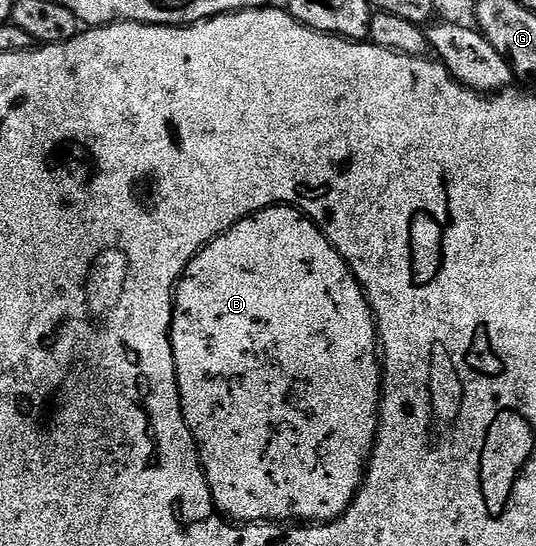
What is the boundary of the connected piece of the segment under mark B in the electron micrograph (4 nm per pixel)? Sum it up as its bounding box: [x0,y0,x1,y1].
[172,204,382,524]

